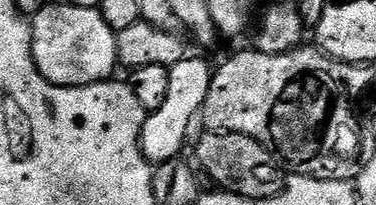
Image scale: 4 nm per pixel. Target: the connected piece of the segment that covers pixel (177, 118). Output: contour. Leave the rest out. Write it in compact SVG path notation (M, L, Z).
M193 55L186 57L172 66L169 71L170 86L167 87L166 98L162 107L148 114L141 128L141 151L155 165L174 160L187 137L189 127L200 114L200 109L207 99L210 83L213 78L213 67L203 59L195 59Z

